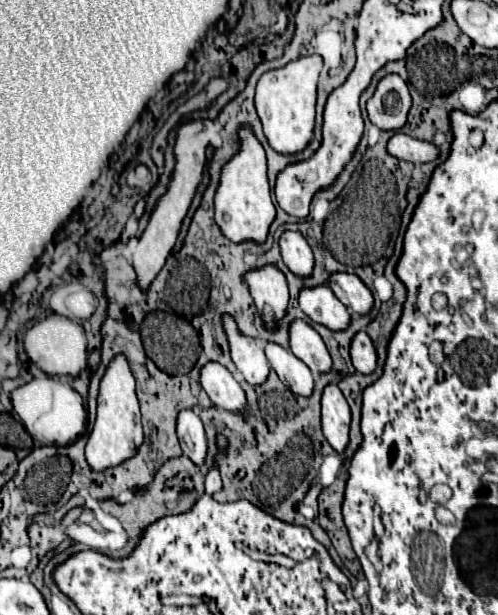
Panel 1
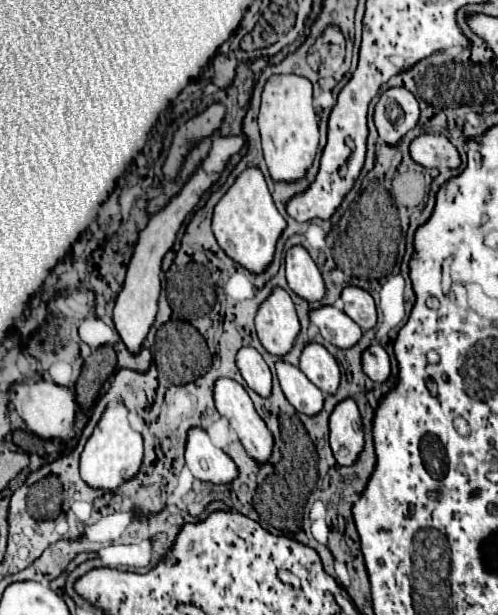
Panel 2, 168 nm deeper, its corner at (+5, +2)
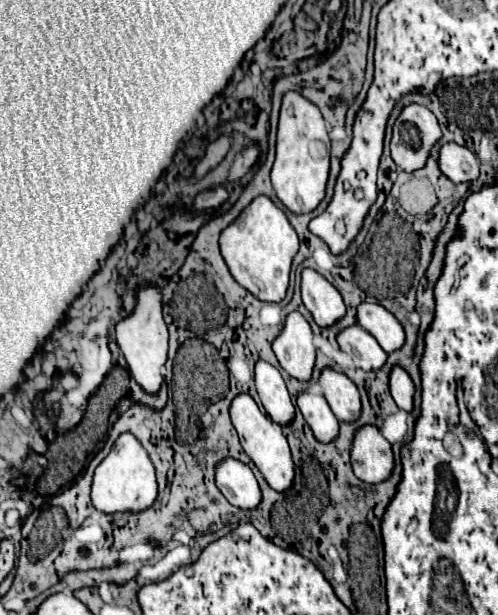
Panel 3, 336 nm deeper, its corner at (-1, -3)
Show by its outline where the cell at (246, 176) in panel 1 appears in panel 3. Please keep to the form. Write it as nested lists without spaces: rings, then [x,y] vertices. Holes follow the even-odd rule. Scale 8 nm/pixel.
[[[258,195],[232,225],[220,233],[222,257],[234,279],[260,301],[280,301],[288,287],[292,257],[298,251],[298,235],[286,213],[270,197]]]

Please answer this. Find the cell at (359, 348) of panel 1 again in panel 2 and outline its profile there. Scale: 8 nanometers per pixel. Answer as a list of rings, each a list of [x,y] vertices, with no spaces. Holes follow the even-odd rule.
[[[380,344],[370,346],[370,348],[362,354],[362,368],[364,368],[364,372],[366,372],[376,384],[386,382],[388,376],[390,376],[390,358],[388,358],[388,352],[386,352]]]

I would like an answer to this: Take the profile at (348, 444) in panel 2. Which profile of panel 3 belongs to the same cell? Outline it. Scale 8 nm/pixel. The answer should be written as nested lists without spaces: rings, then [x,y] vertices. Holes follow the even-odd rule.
[[[362,425],[354,433],[350,449],[350,465],[354,475],[366,483],[380,483],[386,477],[390,477],[394,457],[390,443],[382,437],[378,427]]]

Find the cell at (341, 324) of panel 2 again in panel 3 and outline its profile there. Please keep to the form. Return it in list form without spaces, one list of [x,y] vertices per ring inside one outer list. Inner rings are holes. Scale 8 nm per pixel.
[[[358,323],[342,329],[336,335],[336,341],[340,349],[352,357],[354,365],[364,369],[364,371],[374,371],[380,369],[386,361],[386,351],[378,345],[378,341],[362,329]]]

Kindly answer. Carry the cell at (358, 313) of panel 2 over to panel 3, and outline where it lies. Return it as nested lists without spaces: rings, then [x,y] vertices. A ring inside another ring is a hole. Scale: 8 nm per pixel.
[[[360,303],[358,305],[358,323],[376,337],[380,347],[390,353],[400,349],[404,343],[404,329],[396,317],[378,303]]]

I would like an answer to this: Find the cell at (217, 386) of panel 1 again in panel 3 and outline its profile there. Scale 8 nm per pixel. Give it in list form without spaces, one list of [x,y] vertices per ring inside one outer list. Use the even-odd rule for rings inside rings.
[[[238,393],[230,403],[230,419],[240,435],[240,443],[246,451],[246,455],[254,461],[254,465],[260,469],[262,477],[268,481],[268,485],[276,491],[286,491],[288,477],[286,473],[294,473],[294,463],[290,457],[290,447],[286,437],[282,435],[280,427],[272,423],[256,405],[256,401],[248,393]]]

